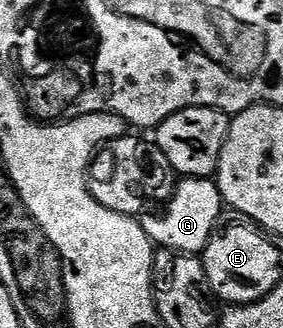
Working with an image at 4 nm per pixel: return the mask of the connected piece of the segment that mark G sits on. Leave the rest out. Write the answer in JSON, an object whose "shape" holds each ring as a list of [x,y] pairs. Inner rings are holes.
{"shape":[[[182,177],[169,207],[162,214],[149,214],[140,219],[143,232],[153,242],[154,247],[171,250],[178,254],[204,255],[207,244],[211,240],[214,230],[222,221],[223,199],[221,190],[213,178]]]}

